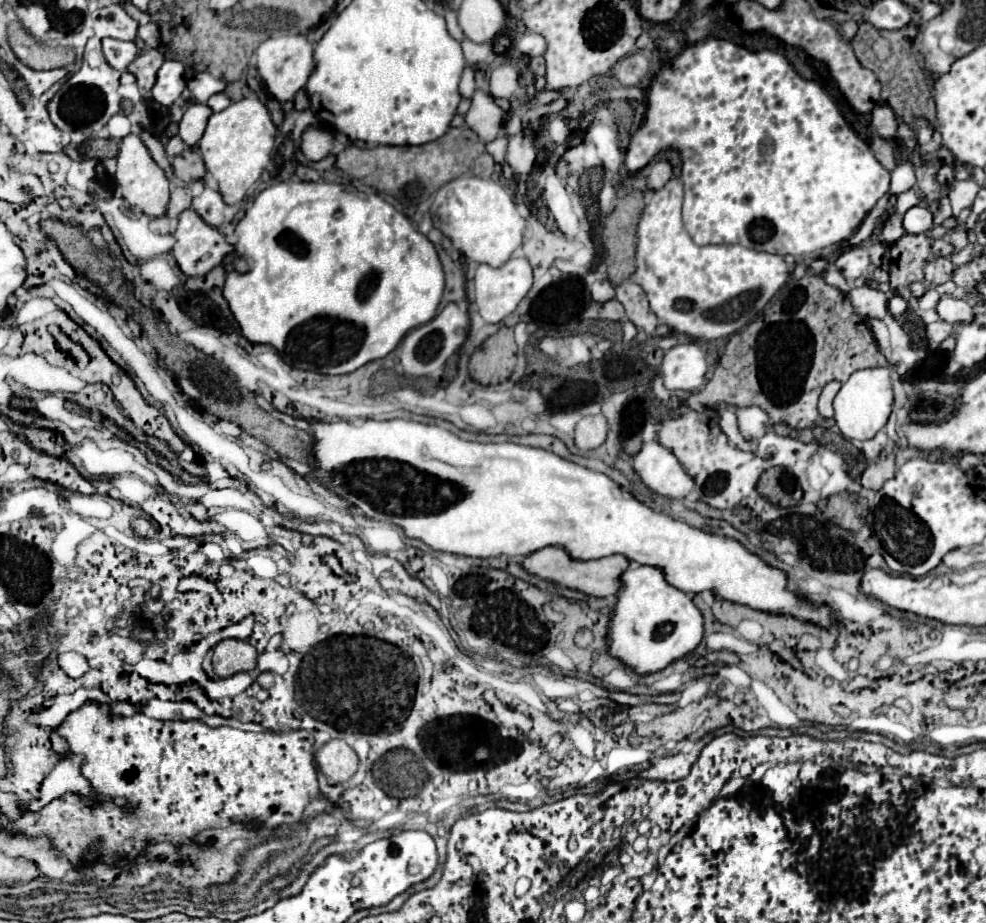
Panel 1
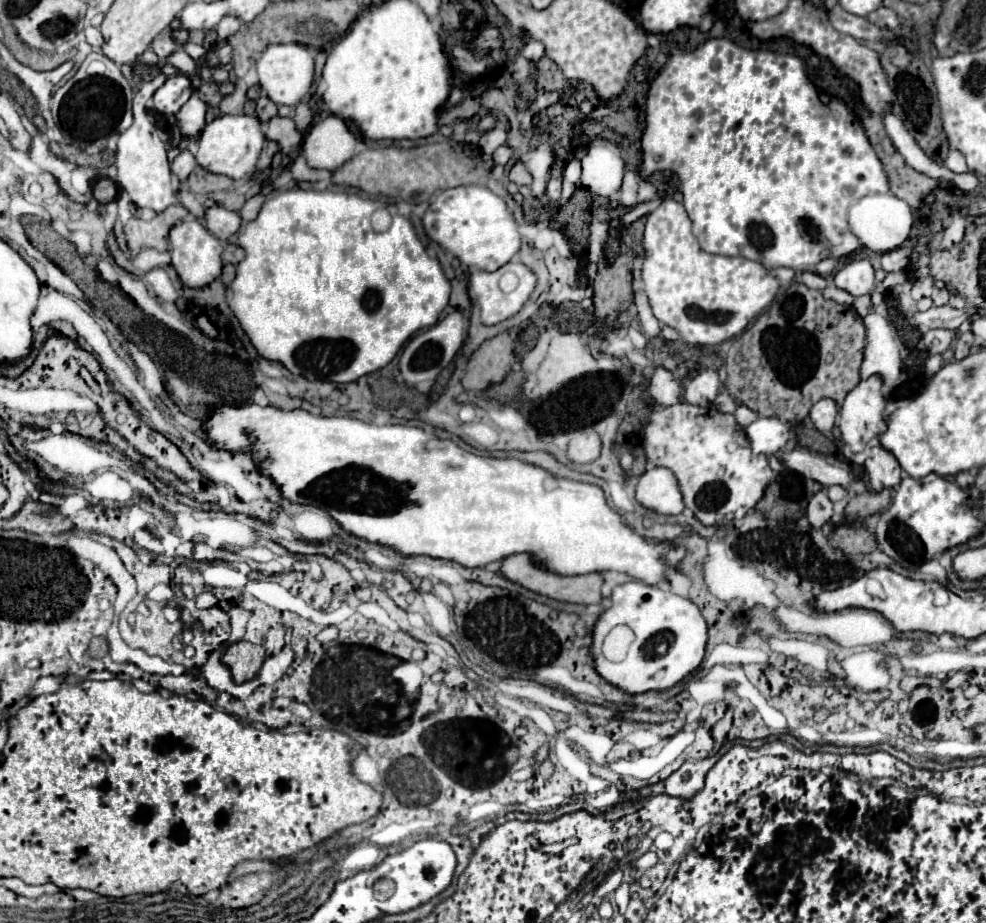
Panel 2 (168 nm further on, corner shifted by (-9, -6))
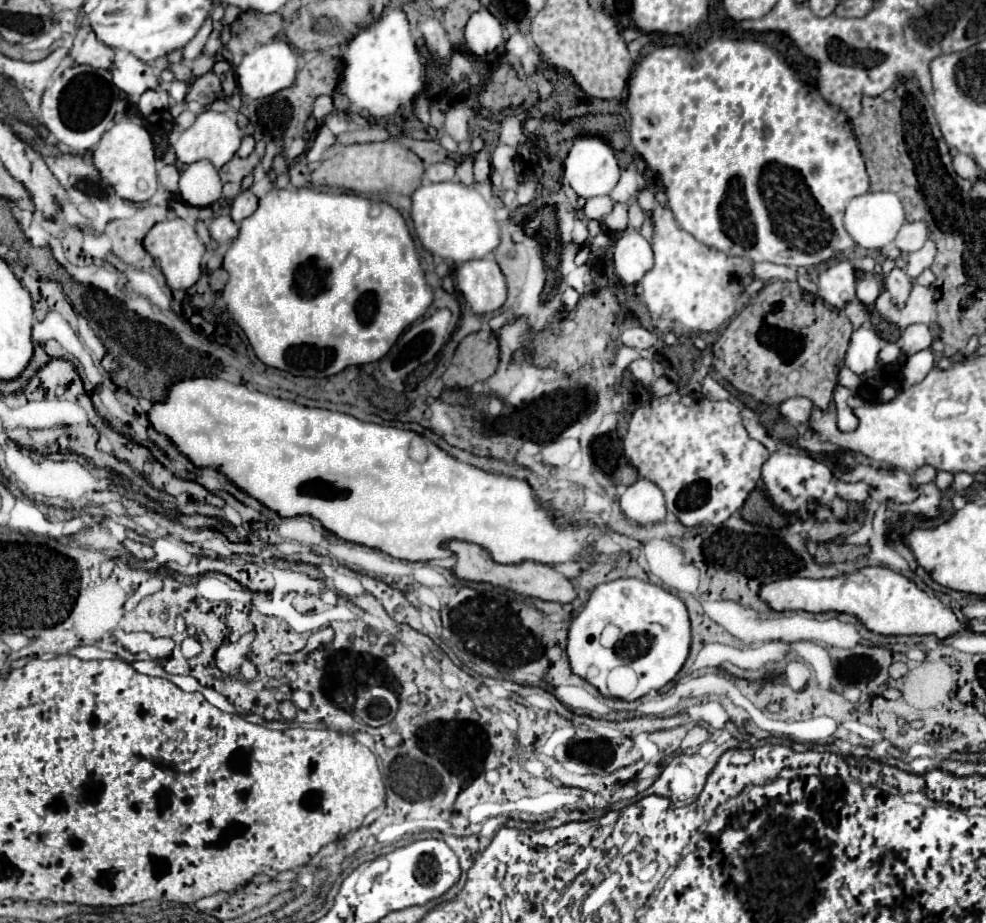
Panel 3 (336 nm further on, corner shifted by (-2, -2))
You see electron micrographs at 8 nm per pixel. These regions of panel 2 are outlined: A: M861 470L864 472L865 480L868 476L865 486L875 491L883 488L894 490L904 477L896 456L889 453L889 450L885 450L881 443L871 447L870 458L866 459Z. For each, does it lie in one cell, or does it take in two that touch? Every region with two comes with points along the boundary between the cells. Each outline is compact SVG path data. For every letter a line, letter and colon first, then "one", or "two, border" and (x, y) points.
A: one

